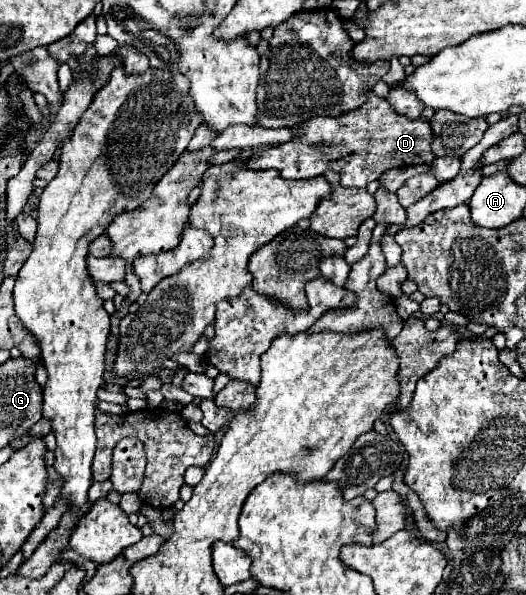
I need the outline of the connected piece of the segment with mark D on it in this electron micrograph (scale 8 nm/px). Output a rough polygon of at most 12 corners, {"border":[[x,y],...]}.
{"border":[[375,95],[317,115],[291,141],[245,159],[285,179],[333,169],[367,187],[431,163],[429,121]]}

